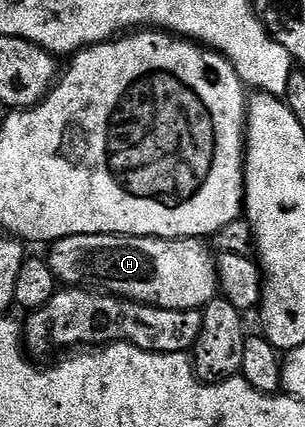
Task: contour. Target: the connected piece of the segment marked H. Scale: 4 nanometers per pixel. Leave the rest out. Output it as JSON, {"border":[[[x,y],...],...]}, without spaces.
{"border":[[[116,233],[69,235],[50,246],[45,253],[47,266],[64,286],[98,289],[115,297],[128,297],[146,305],[166,309],[202,310],[219,292],[219,267],[216,254],[206,240],[197,237],[122,237]]]}

